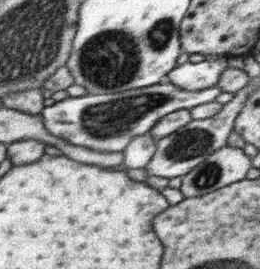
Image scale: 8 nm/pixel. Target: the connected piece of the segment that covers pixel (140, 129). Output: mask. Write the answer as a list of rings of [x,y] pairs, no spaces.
[[[161,82],[149,86],[149,88],[131,89],[131,91],[123,91],[122,93],[107,93],[107,94],[88,94],[85,97],[67,97],[63,101],[54,103],[50,107],[46,107],[42,113],[45,125],[54,136],[62,137],[69,144],[90,147],[95,151],[103,151],[103,153],[123,153],[125,148],[135,136],[142,136],[151,133],[156,128],[157,123],[163,117],[169,116],[171,113],[180,110],[193,110],[197,106],[216,102],[217,97],[223,91],[219,86],[213,86],[211,89],[199,91],[187,91],[180,89],[173,82]]]

